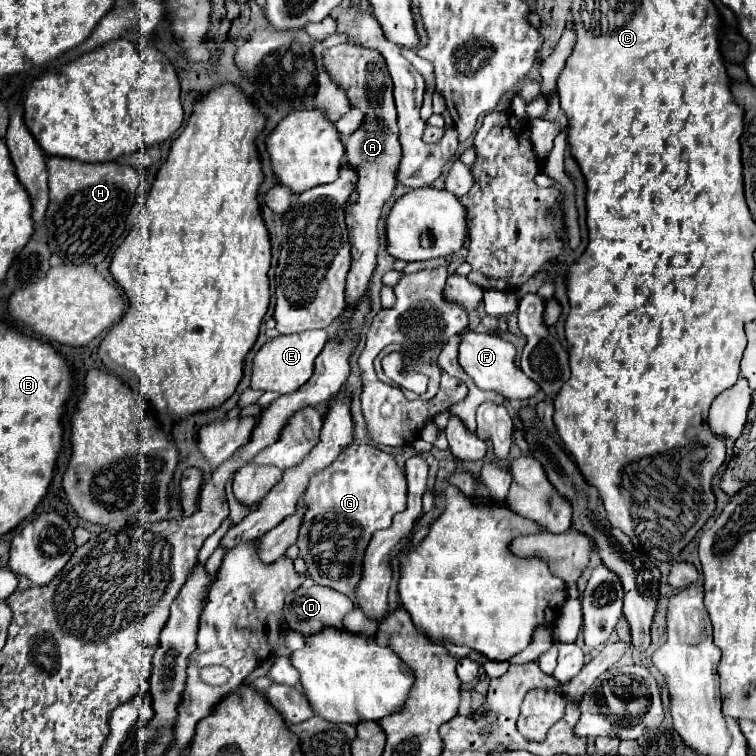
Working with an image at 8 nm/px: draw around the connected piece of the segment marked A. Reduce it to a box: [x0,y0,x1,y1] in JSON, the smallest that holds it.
[322,43,402,311]

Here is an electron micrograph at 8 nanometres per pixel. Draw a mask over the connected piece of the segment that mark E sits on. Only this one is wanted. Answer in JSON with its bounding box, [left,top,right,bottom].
[252,329,328,395]

